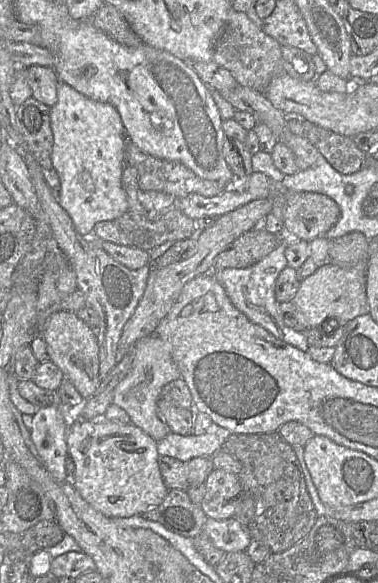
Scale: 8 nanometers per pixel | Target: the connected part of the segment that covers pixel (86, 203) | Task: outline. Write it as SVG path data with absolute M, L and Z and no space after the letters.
M58 81L57 102L50 108L53 134L51 161L59 180L57 199L71 218L76 231L92 237L98 222L114 220L129 210L122 174L127 134L114 106L95 101Z

